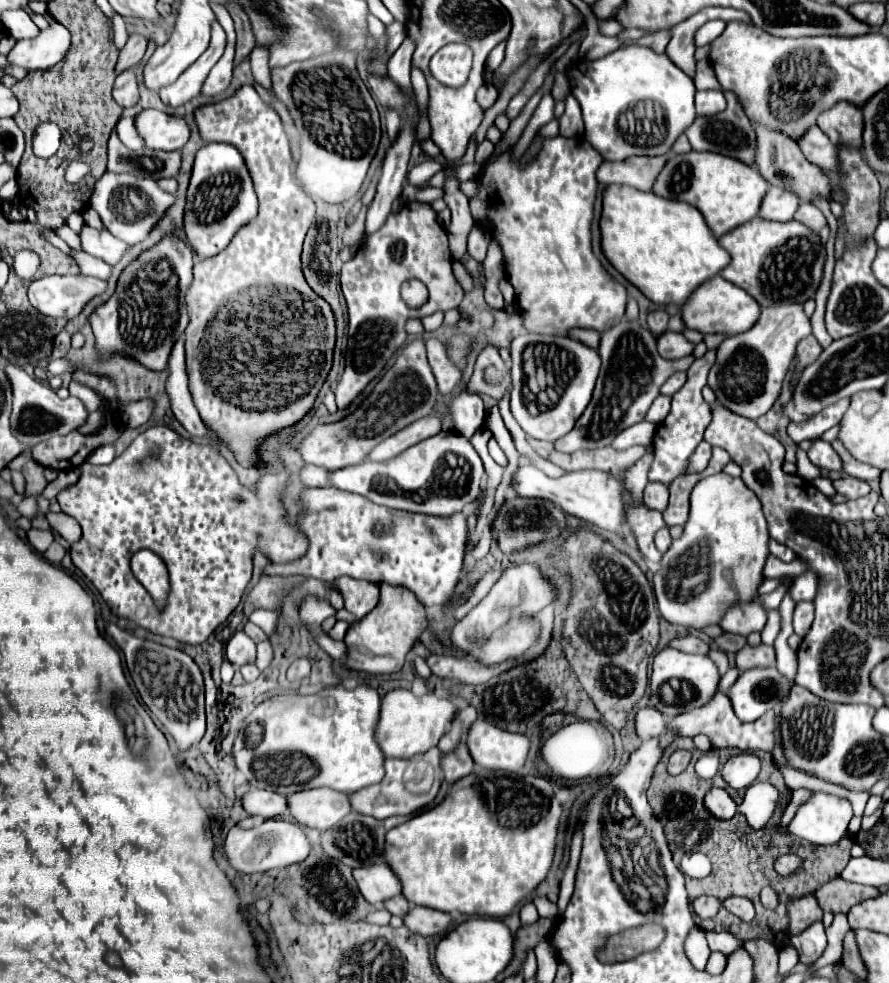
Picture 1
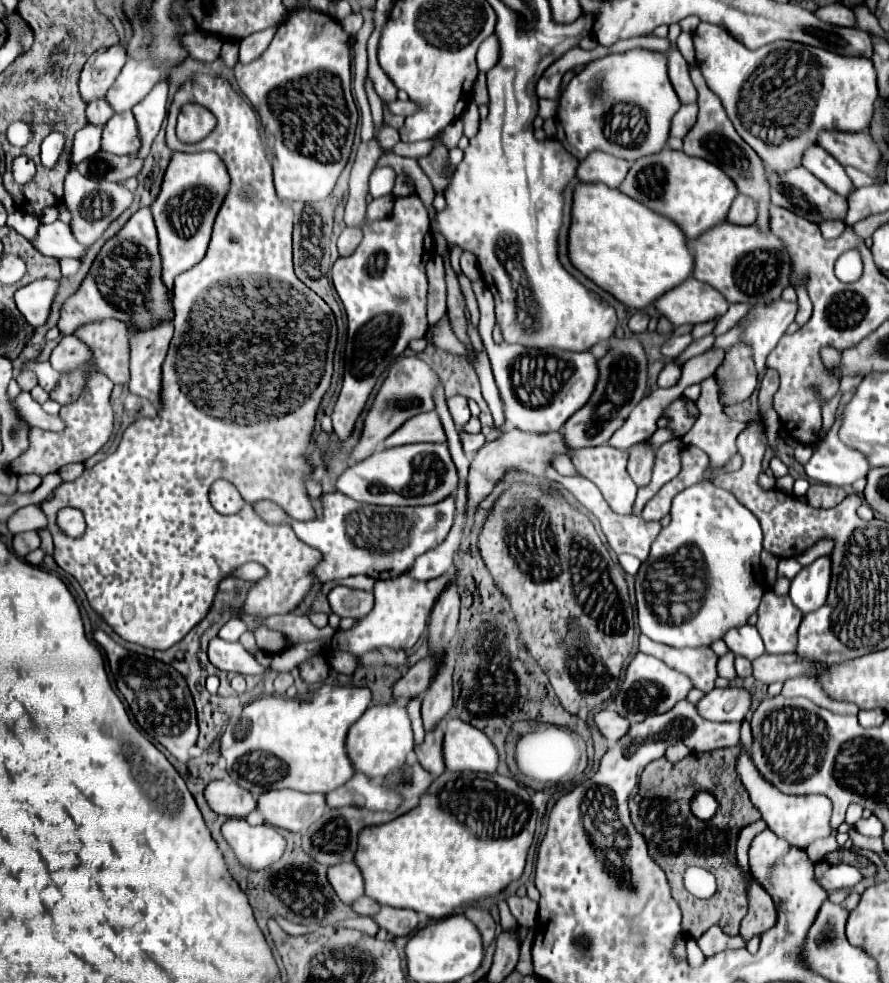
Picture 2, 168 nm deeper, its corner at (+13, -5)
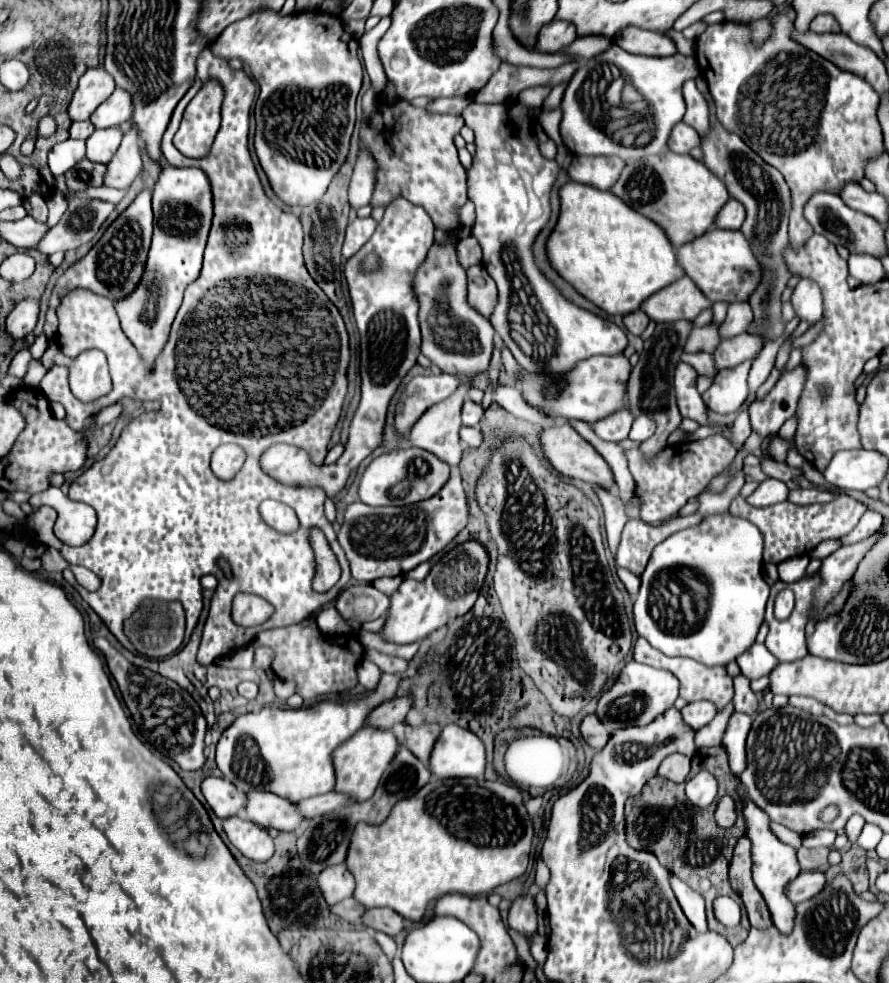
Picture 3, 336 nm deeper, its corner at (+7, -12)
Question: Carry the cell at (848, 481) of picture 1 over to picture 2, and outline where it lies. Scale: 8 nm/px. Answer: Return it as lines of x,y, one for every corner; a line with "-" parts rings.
812,483
808,489
808,503
812,507
834,507
840,503
848,491
844,487
834,487
834,485
824,485
824,483

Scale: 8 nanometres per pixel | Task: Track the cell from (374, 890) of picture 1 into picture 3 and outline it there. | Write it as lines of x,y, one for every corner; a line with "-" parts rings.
336,864
332,868
324,868
318,874
320,892
324,892
324,900
332,906
344,898
350,898
354,892
354,876
348,872
344,864

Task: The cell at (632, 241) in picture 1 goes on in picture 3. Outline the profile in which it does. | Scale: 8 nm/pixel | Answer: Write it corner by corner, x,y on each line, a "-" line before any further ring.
566,182
560,188
560,216
552,234
548,236
546,256
550,266
568,284
572,284
578,294
582,294
606,314
634,312
650,294
684,276
670,240
658,224
626,206
622,200
618,200
618,196
612,196
612,192
600,192
576,182

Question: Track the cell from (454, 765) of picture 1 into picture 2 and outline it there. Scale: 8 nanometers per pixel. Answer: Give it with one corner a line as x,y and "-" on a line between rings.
444,721
434,731
426,733
424,743
418,749
414,749
418,755
418,763
434,777
438,777
446,771
444,753
442,753
442,735
444,735

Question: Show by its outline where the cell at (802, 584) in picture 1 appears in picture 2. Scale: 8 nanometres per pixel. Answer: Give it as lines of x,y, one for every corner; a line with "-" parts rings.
820,557
804,567
790,583
790,599
802,611
810,613
826,603
830,583
830,557

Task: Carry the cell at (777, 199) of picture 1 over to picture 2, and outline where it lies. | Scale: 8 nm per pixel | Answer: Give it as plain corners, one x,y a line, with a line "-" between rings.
738,195
730,207
728,219
734,225
754,225
758,219
758,205
754,205
754,201
750,201
750,197
746,195

